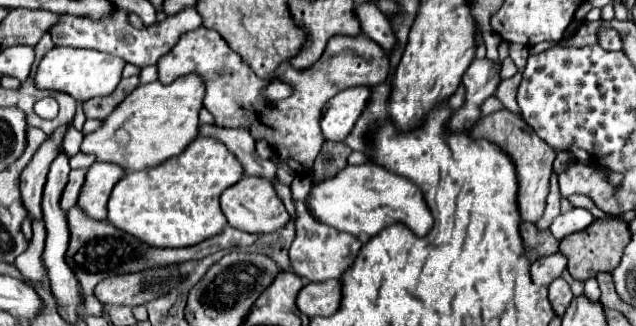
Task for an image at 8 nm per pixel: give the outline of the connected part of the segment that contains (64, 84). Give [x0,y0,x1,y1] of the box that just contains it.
[34,47,124,103]

